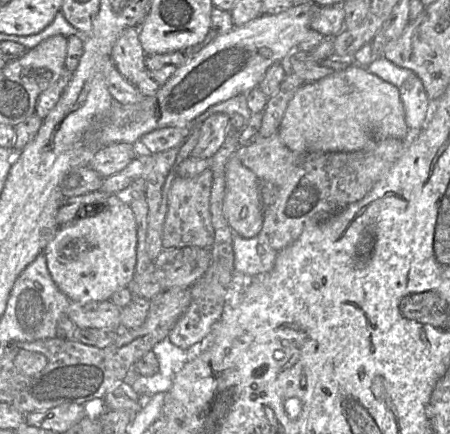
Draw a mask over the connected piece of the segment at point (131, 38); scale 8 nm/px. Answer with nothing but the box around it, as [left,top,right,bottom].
[111,27,146,85]

